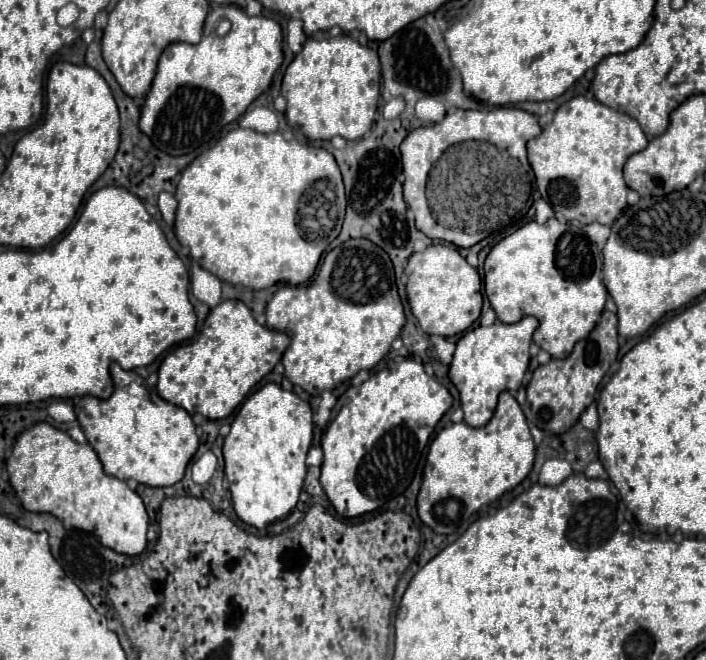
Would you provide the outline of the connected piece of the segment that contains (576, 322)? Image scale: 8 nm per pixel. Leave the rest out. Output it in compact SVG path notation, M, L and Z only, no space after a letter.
M548 219L544 225L530 221L512 235L504 237L486 257L484 285L492 309L502 323L518 323L528 315L538 319L540 325L534 333L534 343L548 351L554 359L566 359L566 355L570 355L574 349L574 343L590 335L604 311L608 297L608 291L602 283L602 251L582 231L562 225L556 219Z

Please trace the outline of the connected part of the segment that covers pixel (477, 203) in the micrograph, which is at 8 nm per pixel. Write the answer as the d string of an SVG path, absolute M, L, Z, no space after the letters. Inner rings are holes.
M516 107L456 109L446 113L446 117L432 127L410 131L400 145L400 161L406 177L403 197L416 215L416 227L430 239L440 239L456 247L472 247L496 231L500 223L512 219L516 209L526 207L534 189L534 173L526 157L526 143L540 133L542 127L538 125L538 119ZM442 163L444 169L440 169Z

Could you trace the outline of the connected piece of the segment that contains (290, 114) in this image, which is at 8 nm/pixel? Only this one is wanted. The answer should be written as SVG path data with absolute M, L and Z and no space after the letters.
M342 35L332 39L308 39L302 53L294 57L282 79L282 97L286 99L286 119L290 125L300 127L312 141L330 141L332 137L344 137L346 141L362 139L374 125L380 99L380 63L376 51L362 47L358 41Z

